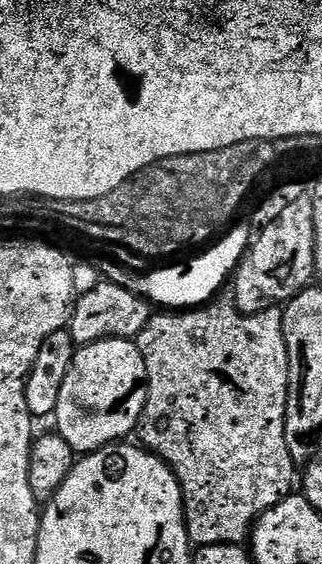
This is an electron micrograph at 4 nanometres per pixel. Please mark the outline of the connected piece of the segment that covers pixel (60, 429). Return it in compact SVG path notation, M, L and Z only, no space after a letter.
M105 338L75 349L72 368L60 388L60 404L52 418L58 421L57 433L79 455L85 456L115 442L129 439L148 400L148 368L137 341Z

